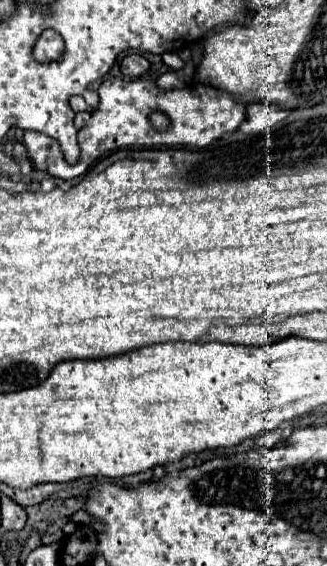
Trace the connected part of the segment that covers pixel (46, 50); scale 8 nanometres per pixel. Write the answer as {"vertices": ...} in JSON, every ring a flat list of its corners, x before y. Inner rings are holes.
{"vertices":[[46,29,40,35,33,48,33,54,38,62,50,62,58,60,64,52,64,40,58,32,52,29]]}

